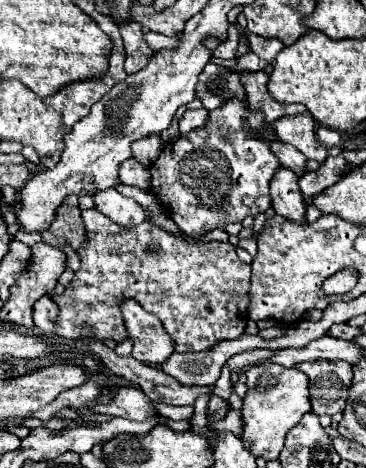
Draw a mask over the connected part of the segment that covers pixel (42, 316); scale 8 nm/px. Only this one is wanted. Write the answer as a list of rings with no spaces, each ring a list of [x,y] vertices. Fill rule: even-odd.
[[[46,294],[34,304],[34,324],[44,332],[44,334],[54,334],[56,330],[56,314],[58,308],[52,302],[52,298]]]

